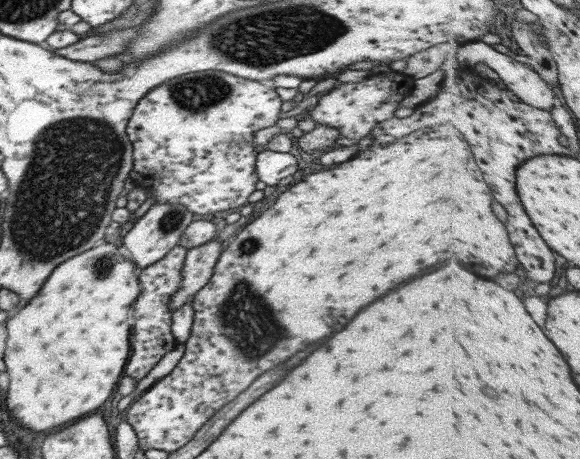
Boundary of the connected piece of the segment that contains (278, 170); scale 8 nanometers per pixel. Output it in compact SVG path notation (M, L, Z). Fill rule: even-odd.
M266 150L256 156L258 180L267 186L277 187L284 178L297 171L297 158L289 152Z

